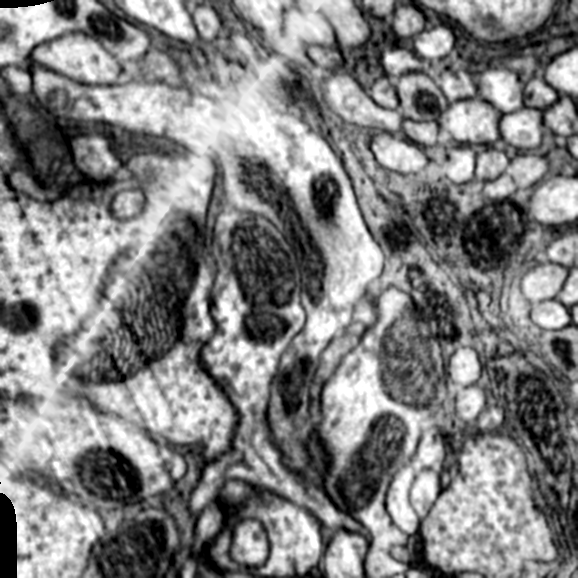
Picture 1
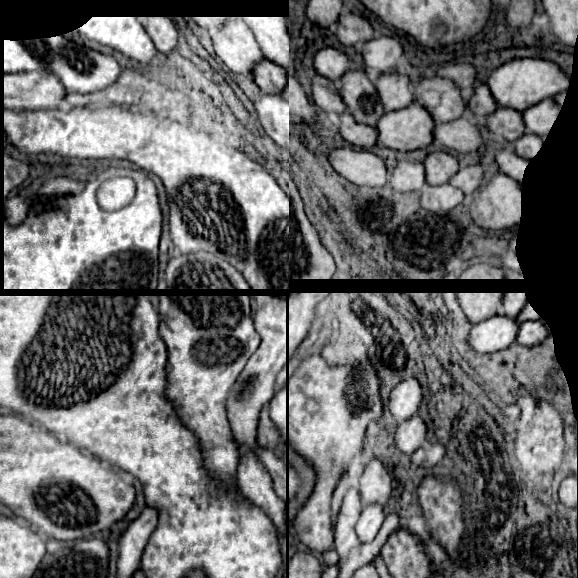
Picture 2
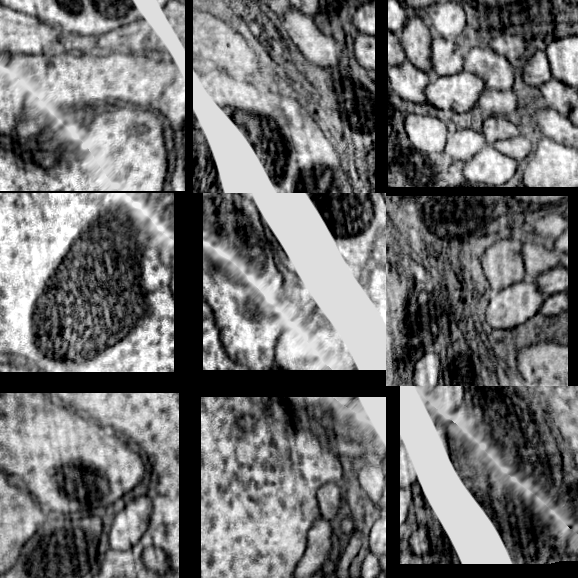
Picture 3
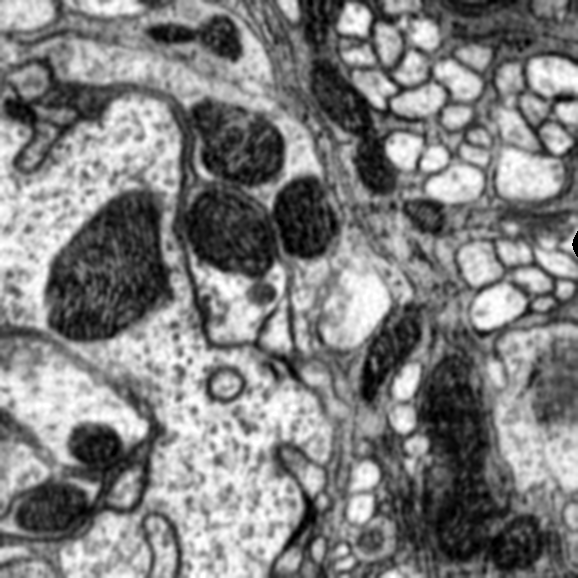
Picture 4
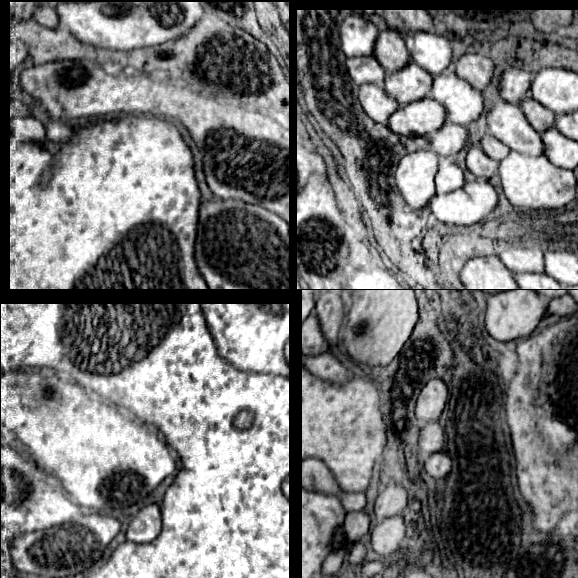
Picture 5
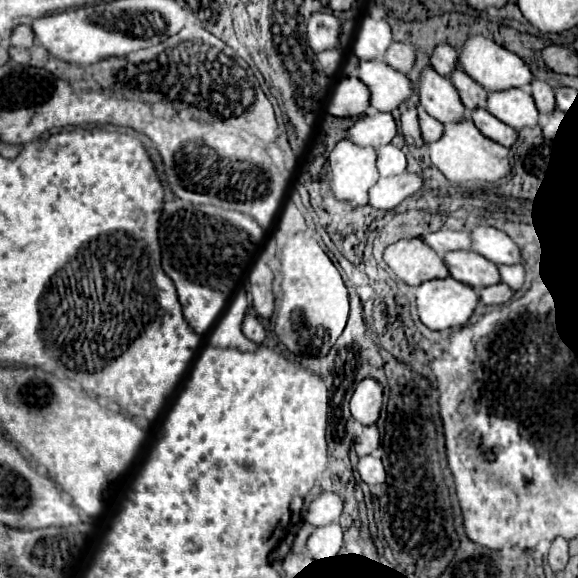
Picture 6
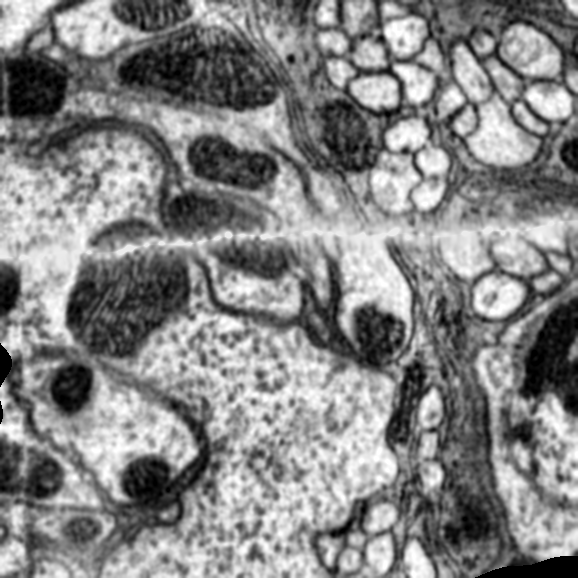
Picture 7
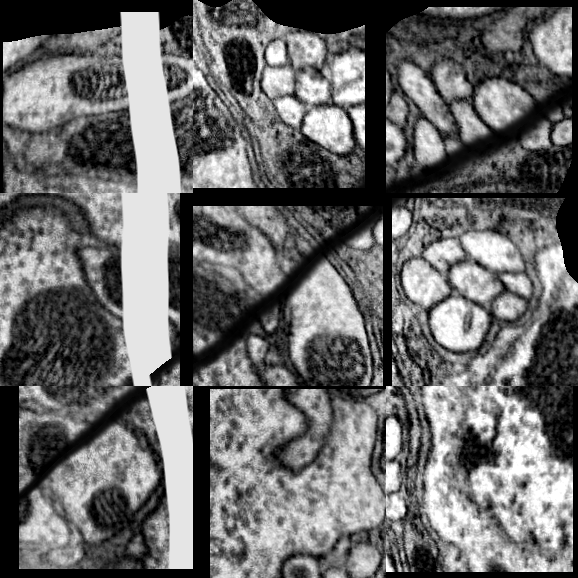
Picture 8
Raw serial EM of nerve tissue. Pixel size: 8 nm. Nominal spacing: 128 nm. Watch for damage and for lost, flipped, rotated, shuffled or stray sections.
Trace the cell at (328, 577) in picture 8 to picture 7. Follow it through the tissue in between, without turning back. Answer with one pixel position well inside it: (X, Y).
(357, 540)

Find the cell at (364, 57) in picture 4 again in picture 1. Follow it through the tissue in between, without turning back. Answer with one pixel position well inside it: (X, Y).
(385, 95)

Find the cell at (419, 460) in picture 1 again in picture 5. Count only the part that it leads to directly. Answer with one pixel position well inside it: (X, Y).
(392, 501)

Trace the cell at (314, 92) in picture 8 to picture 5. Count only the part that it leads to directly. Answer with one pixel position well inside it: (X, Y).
(410, 84)

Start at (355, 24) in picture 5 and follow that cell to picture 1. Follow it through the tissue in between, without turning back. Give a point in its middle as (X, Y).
(396, 62)

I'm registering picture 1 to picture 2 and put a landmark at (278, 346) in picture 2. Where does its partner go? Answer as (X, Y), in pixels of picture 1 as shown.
(331, 321)

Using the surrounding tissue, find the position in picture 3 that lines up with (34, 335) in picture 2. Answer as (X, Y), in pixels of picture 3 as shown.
(47, 284)

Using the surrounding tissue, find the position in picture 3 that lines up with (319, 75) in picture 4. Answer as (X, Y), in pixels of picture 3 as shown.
(325, 73)

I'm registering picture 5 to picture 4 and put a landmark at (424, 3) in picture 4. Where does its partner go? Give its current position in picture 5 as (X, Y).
(435, 22)

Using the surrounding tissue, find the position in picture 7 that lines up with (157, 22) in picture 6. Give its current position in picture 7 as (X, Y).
(170, 7)

